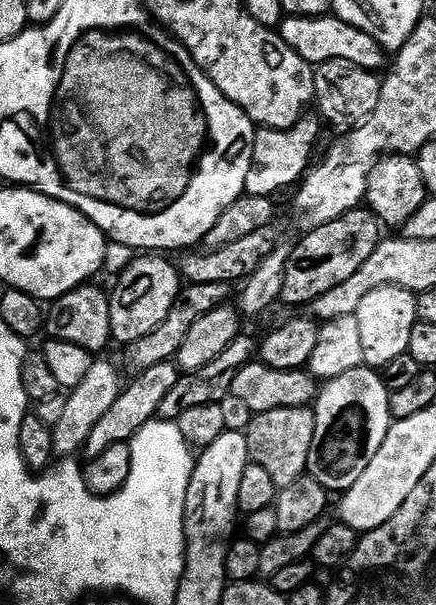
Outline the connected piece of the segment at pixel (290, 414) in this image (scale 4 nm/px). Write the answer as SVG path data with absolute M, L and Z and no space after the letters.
M311 407L279 408L255 415L246 430L248 445L252 451L251 463L263 466L274 478L279 489L300 480L309 471L308 459L313 459L318 444L316 413Z

